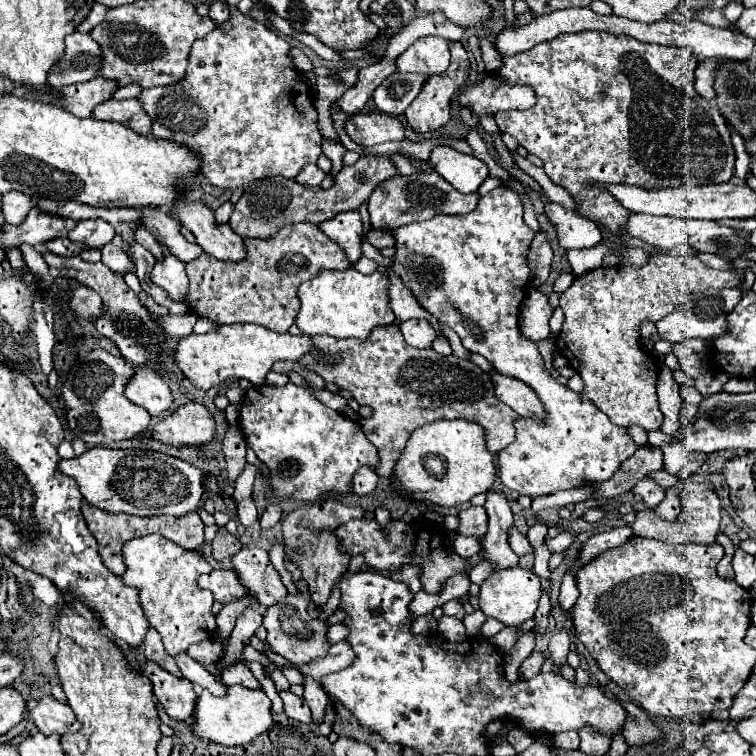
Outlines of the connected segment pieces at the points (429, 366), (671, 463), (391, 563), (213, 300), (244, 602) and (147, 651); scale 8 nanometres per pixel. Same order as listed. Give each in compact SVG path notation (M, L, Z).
M392 323L386 327L376 327L366 341L352 341L352 339L332 339L332 337L312 337L316 343L316 353L310 353L308 357L300 359L300 365L308 371L318 373L326 379L326 383L336 383L338 387L350 391L354 399L360 405L368 405L374 409L374 415L366 421L360 421L364 431L368 433L368 439L378 447L380 453L380 467L376 473L380 477L392 477L394 467L406 447L408 437L414 429L418 429L424 423L436 421L436 419L468 419L478 421L484 425L488 433L488 449L496 455L500 449L504 449L508 443L516 439L516 427L514 423L522 419L514 409L504 405L494 395L494 381L488 373L484 373L478 365L466 359L458 359L454 355L440 355L434 349L416 349L408 345L402 337L402 329Z
M676 441L662 447L662 451L664 451L664 471L678 475L688 461L688 453L690 453L688 445L680 445L680 441Z
M424 517L414 521L404 519L390 519L384 527L376 519L352 519L340 527L336 527L334 535L340 539L338 551L346 553L350 557L362 555L366 565L376 571L396 573L404 565L416 565L420 567L420 583L422 591L426 593L440 593L444 583L458 575L458 573L470 573L474 565L468 563L468 559L460 557L452 547L448 547L448 533L442 525L436 525Z
M296 223L278 231L270 239L244 239L248 245L248 261L240 265L228 265L216 261L206 253L196 261L186 263L190 279L190 303L188 307L202 317L210 317L218 323L256 323L276 333L288 333L300 311L298 287L314 279L326 269L348 269L348 255L338 243L330 241L318 225Z
M244 597L244 599L240 599L240 601L232 601L232 603L224 605L224 609L216 615L216 625L218 625L216 633L218 633L218 637L220 637L222 641L226 641L226 639L230 637L230 633L232 633L232 629L234 629L236 617L238 617L244 609L248 609L248 607L254 607L262 616L267 610L265 606L254 603L250 597Z
M150 627L148 637L144 639L142 651L144 651L144 655L146 655L148 661L154 661L154 663L158 663L160 667L164 667L168 673L180 677L180 669L176 669L174 659L166 653L166 649L164 649L164 645L162 645L162 641L160 641L160 633L156 633L156 629Z

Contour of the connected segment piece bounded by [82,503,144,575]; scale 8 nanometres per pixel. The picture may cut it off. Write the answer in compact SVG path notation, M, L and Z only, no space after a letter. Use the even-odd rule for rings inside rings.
M82 503L82 515L88 523L88 529L98 541L98 553L104 561L104 565L114 575L124 575L124 561L122 561L122 545L130 537L138 537L138 533L144 533L144 527L138 531L136 517L140 515L128 515L128 513L108 513L98 507L92 507L90 503Z

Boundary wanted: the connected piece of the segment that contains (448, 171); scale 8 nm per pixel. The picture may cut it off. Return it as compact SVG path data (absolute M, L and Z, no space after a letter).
M436 145L430 155L436 173L444 175L460 193L474 193L488 177L488 165L474 155L464 155L448 145Z

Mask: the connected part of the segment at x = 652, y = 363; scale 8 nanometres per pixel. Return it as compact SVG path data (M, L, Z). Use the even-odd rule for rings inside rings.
M670 253L654 255L642 267L598 267L578 277L560 295L560 307L566 319L556 337L556 347L584 381L580 397L592 401L620 427L638 425L646 431L660 429L664 421L656 395L660 363L642 347L640 325L648 321L658 323L688 301L698 287L724 289L738 287L740 281L742 277L734 271L710 269L696 257Z

